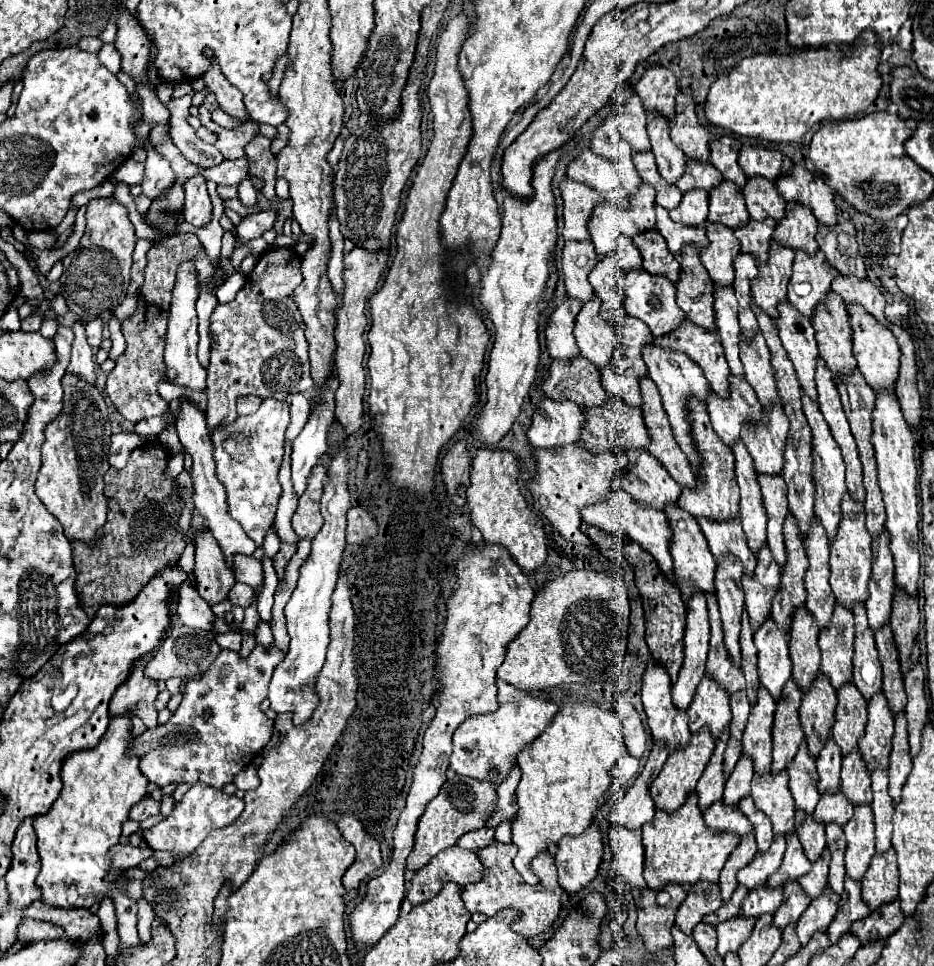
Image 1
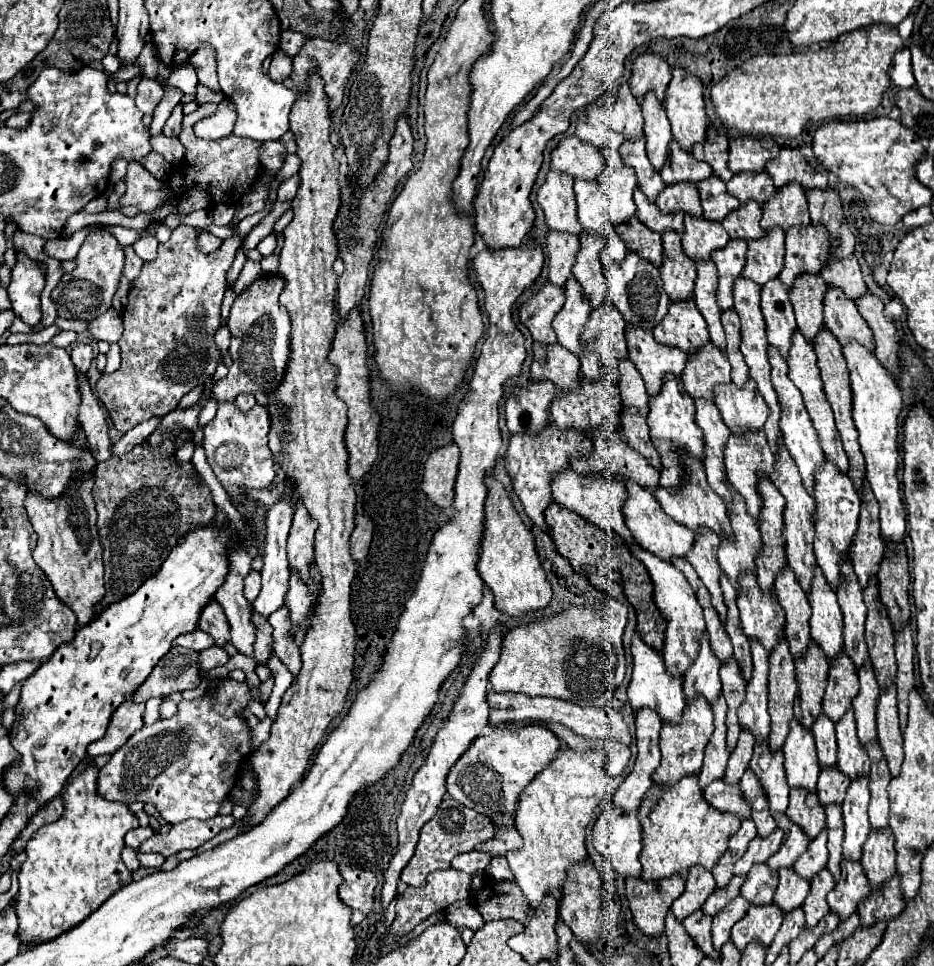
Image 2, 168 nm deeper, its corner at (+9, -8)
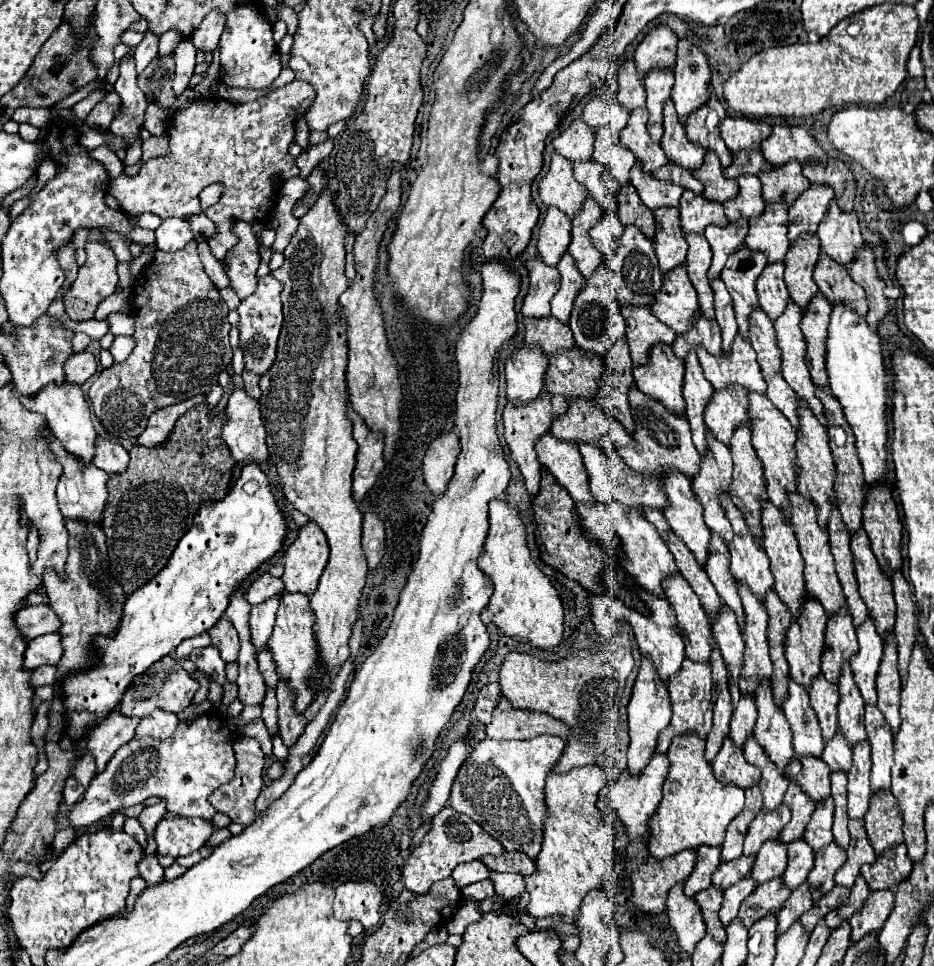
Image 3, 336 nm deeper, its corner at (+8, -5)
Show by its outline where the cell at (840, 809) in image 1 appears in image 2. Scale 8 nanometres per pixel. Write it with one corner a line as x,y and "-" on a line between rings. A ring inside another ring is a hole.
836,765
822,767
822,773
820,773
818,785
816,785
820,803
822,805
842,803
848,785
850,785
850,777
848,775
842,775
842,771

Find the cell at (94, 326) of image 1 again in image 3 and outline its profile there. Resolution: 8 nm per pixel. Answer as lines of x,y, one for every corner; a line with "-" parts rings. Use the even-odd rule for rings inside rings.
77,352
65,364
65,376
75,384
87,382
95,372
97,372
97,360
91,352

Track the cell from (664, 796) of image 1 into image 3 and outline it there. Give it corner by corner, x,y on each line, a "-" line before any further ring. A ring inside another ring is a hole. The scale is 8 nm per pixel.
685,660
679,676
675,676
669,682
669,696
671,696
673,718
671,718
669,726
659,734
659,740
657,740
659,754
665,754
667,748
671,746
673,738
677,738
679,734
697,734
701,740
705,740
705,736
709,734
711,710
713,710
711,708
711,666
699,664
693,660

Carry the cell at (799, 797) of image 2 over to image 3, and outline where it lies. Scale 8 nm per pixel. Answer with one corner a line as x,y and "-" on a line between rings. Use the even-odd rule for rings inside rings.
807,756
803,760
793,760
791,766
787,768
789,782
799,784
799,788
803,788
803,792
815,804
819,804
819,800
825,800
827,796
831,796
829,774
831,774
831,770
827,768
827,764
823,764
823,760
819,760
819,758
811,758
811,756

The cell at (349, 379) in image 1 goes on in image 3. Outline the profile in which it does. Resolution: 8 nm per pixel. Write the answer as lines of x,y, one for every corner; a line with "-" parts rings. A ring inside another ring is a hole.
349,408
347,418
353,422
353,438
359,444
357,450
357,466
353,472
353,498
361,500
365,492
375,484
379,472
383,470
383,448
385,448
385,436
383,432
373,432
359,420
359,414

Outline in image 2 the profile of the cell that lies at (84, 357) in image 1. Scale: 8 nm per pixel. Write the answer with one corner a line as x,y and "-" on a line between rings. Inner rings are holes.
78,375
78,385
82,391
82,409
80,409
80,425
86,435
86,443
94,453
94,459
106,461
112,457
112,441
108,437
108,425
102,407
98,405
86,375

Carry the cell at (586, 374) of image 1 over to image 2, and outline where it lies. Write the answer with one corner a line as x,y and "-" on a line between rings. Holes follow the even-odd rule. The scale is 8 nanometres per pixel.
534,341
534,359
532,359
532,379
542,381
550,379
558,389
578,389
578,371
580,359
560,347
558,343
546,345

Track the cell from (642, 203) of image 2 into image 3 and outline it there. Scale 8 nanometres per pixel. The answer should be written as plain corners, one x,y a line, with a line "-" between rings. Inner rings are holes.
639,162
631,168
631,184
637,188
641,202
653,212
659,208
679,208
683,188
655,180
651,174
645,174
641,170

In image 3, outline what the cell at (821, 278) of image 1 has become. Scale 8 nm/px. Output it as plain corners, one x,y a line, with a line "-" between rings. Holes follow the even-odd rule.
811,184
795,204
789,208
789,242
799,240
803,234
817,234
819,224
827,216
833,192
829,186

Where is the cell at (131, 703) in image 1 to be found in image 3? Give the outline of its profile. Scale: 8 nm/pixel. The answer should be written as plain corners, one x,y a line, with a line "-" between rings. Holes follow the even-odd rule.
115,710
107,720
99,722
99,726
87,734
87,750
95,758
97,770
103,770
115,750
135,736
137,726
137,716
123,716
119,710

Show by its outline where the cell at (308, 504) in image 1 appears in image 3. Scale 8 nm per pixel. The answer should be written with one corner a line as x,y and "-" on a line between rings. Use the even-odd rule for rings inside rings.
315,520
299,526
297,538
285,552
285,574
281,576
285,590
303,594
315,592
327,560
329,546
321,528
315,526

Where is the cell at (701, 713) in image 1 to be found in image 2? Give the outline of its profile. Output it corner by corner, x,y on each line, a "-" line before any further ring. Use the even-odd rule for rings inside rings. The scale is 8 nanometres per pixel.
706,631
698,637
698,643
700,651
694,663
684,673
684,695
690,701
696,693
702,693
708,701
714,701
722,691
722,683
718,677
720,661
710,647
710,637
706,635

